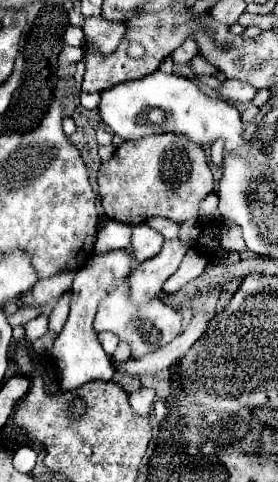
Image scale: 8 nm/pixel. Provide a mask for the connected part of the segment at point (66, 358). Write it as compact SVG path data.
M120 248L120 250L104 252L104 254L94 254L92 262L76 272L74 284L72 284L70 314L68 314L64 330L56 336L54 348L52 348L52 356L60 368L62 390L74 390L82 386L84 382L92 382L92 380L110 380L112 374L116 372L110 356L102 350L98 342L92 322L94 322L100 300L116 288L116 284L130 272L130 266L132 266L132 256L128 254L128 250Z

